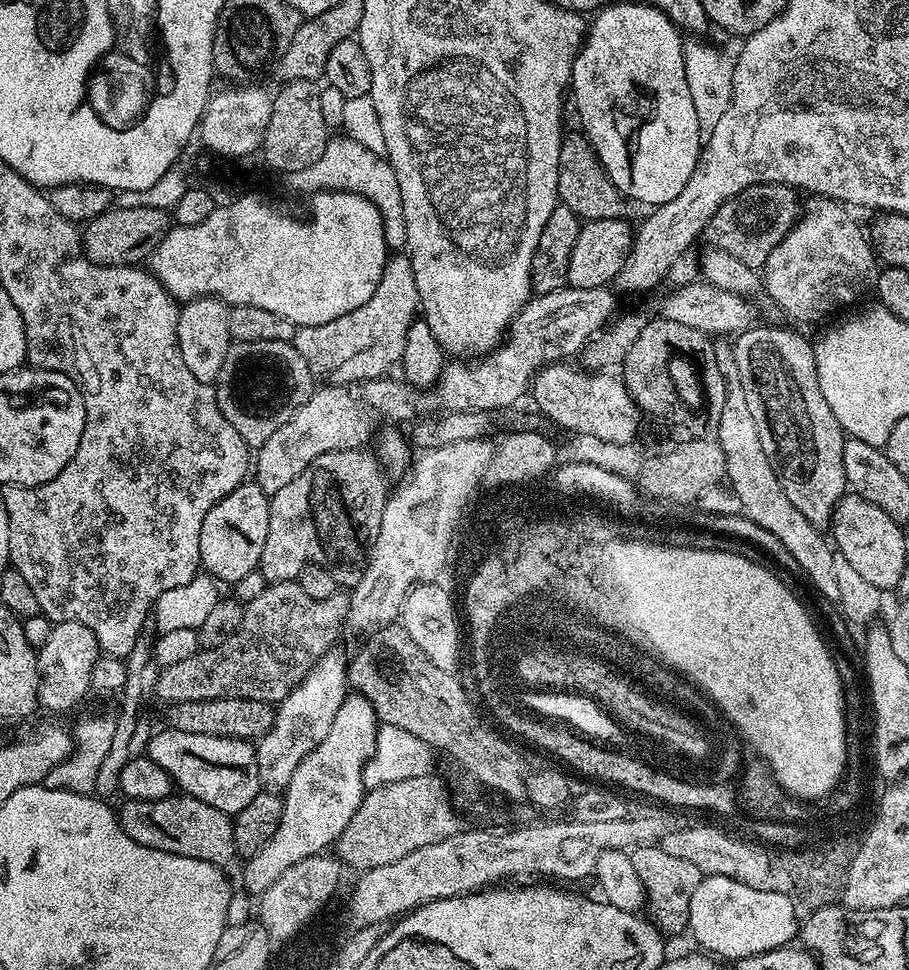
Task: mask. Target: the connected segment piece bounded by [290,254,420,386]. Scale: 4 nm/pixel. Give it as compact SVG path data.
M389 255L382 270L382 282L378 290L370 294L370 302L362 302L358 310L334 318L322 326L297 327L296 336L290 342L306 358L313 377L332 386L347 386L353 382L379 380L402 358L402 346L420 307L418 286L414 282L412 261L407 255Z

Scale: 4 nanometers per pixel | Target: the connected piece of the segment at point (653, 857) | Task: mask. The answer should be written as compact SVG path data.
M641 846L631 849L630 855L634 870L638 870L638 878L642 878L646 912L651 923L669 937L678 935L680 931L683 933L688 926L690 898L694 898L694 890L698 890L702 879L698 866L694 866L694 862L686 862L686 858L666 854L662 846Z

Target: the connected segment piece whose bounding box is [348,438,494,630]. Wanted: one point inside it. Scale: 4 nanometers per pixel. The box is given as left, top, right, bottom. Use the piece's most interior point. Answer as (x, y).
(412, 547)

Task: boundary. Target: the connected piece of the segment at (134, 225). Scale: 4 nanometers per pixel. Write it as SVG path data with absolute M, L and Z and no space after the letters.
M113 206L88 221L82 228L84 255L90 262L102 266L140 266L166 238L170 216L157 208L122 208Z

